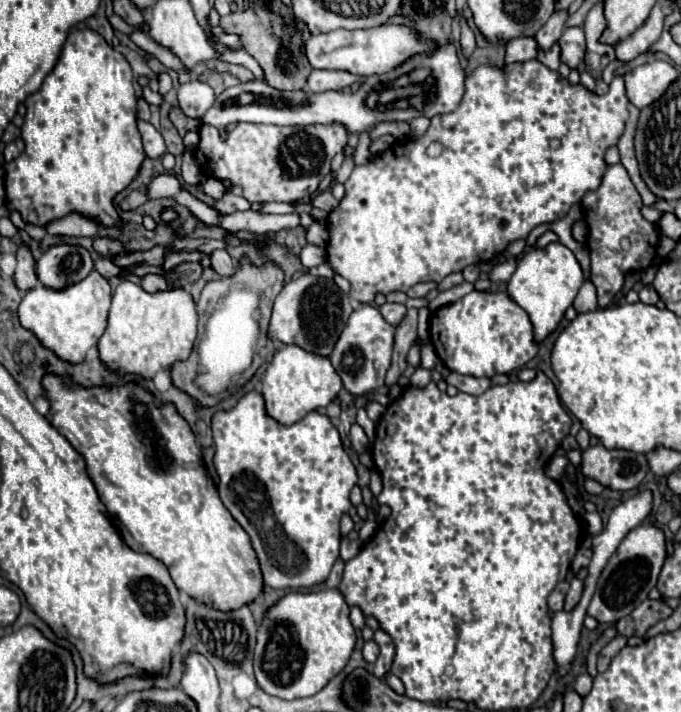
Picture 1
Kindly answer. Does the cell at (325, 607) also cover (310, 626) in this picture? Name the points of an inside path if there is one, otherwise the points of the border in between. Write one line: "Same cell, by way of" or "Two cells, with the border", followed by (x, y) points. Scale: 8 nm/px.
Same cell, by way of (317, 615)

